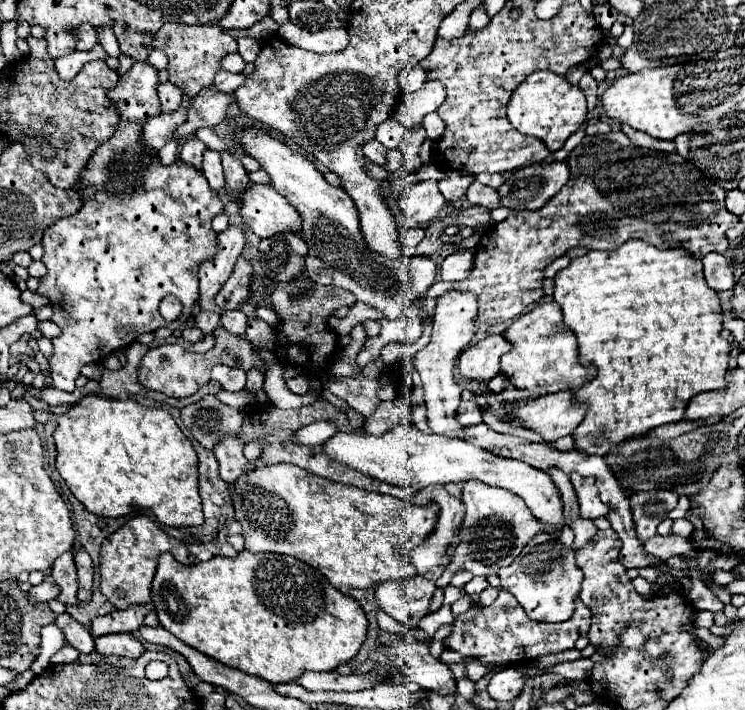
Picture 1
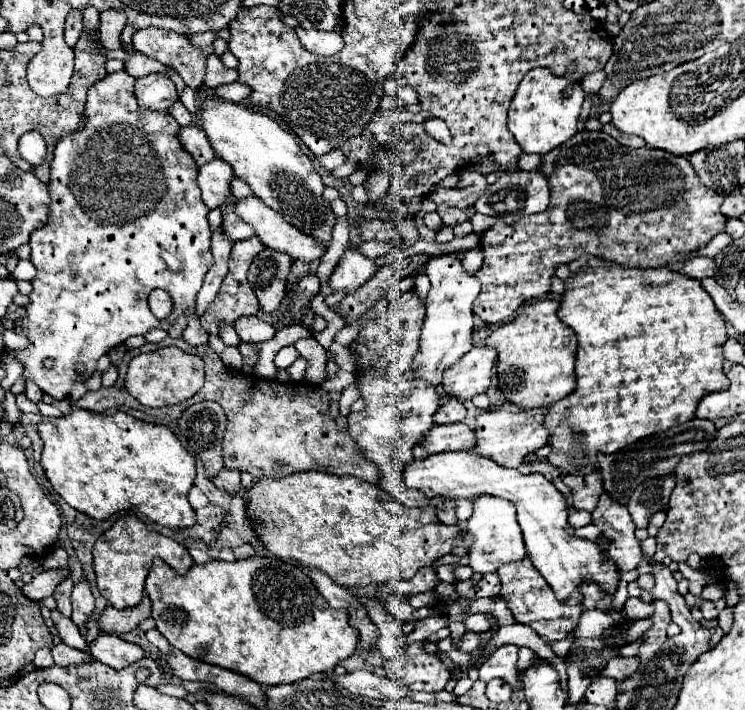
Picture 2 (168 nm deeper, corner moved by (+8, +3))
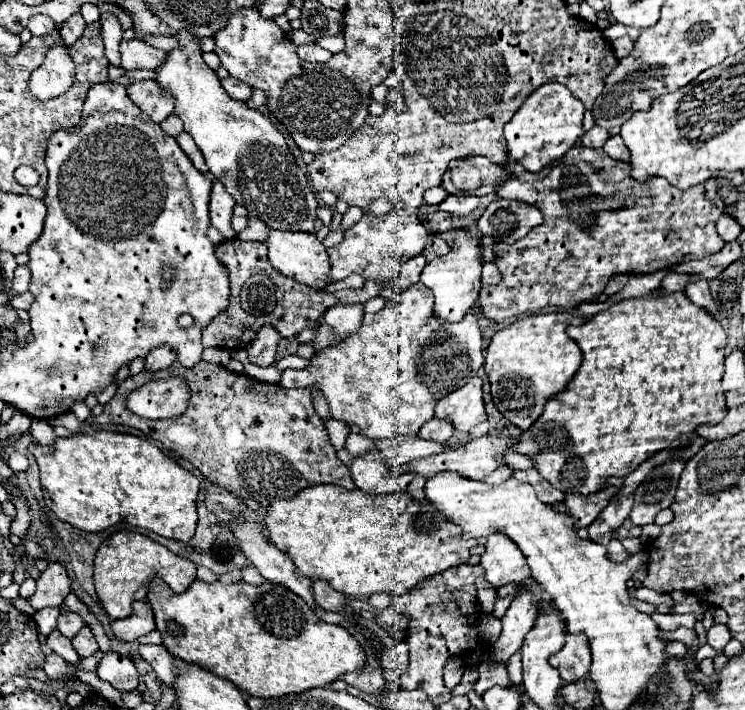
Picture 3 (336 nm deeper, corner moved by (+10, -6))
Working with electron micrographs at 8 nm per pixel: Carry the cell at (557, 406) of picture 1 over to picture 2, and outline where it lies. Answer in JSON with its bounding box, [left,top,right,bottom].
[474,408,548,468]

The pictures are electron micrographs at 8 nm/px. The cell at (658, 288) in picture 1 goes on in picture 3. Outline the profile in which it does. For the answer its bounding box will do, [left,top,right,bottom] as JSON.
[518,293,726,493]

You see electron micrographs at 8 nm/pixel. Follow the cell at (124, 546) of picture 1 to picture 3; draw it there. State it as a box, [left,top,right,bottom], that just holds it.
[94,529,196,619]

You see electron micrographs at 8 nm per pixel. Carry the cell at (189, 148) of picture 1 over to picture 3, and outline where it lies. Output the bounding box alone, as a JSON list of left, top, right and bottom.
[176,133,208,173]

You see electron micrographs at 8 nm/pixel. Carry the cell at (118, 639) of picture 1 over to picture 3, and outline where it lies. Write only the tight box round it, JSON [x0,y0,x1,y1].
[96,651,138,693]

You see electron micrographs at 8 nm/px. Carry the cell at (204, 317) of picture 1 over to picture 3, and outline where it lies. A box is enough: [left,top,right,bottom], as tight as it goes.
[210,179,236,239]

